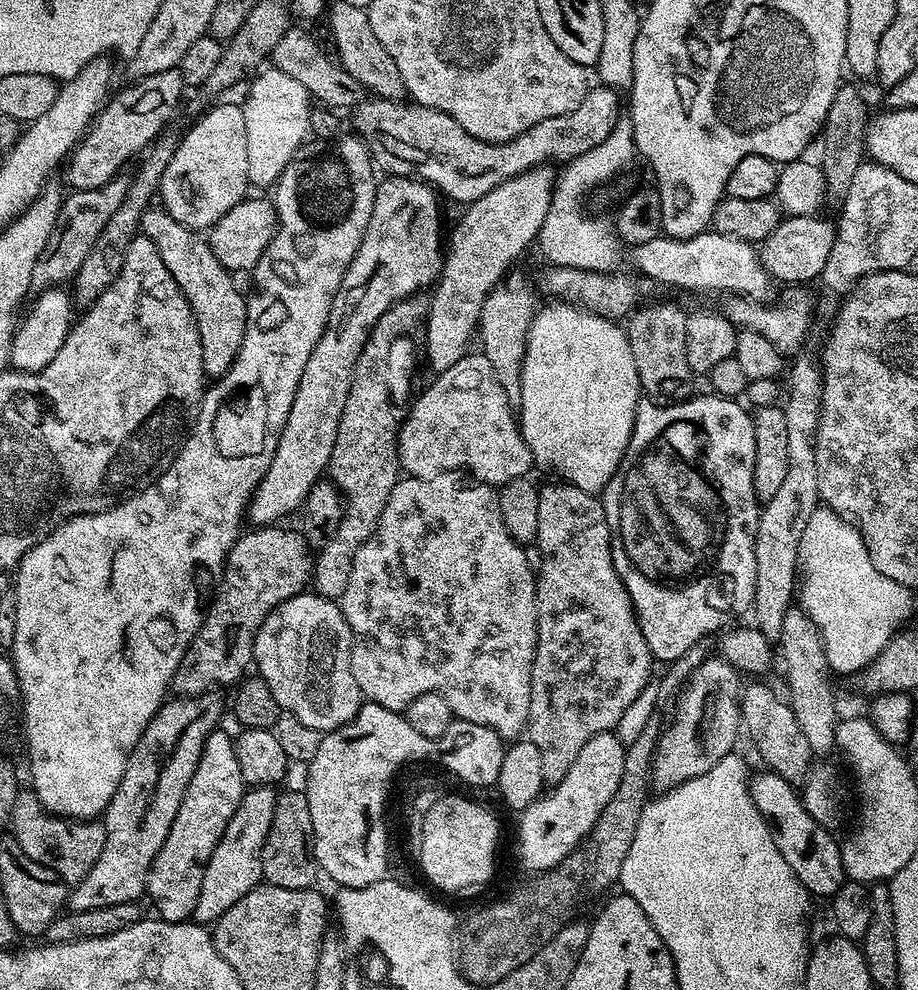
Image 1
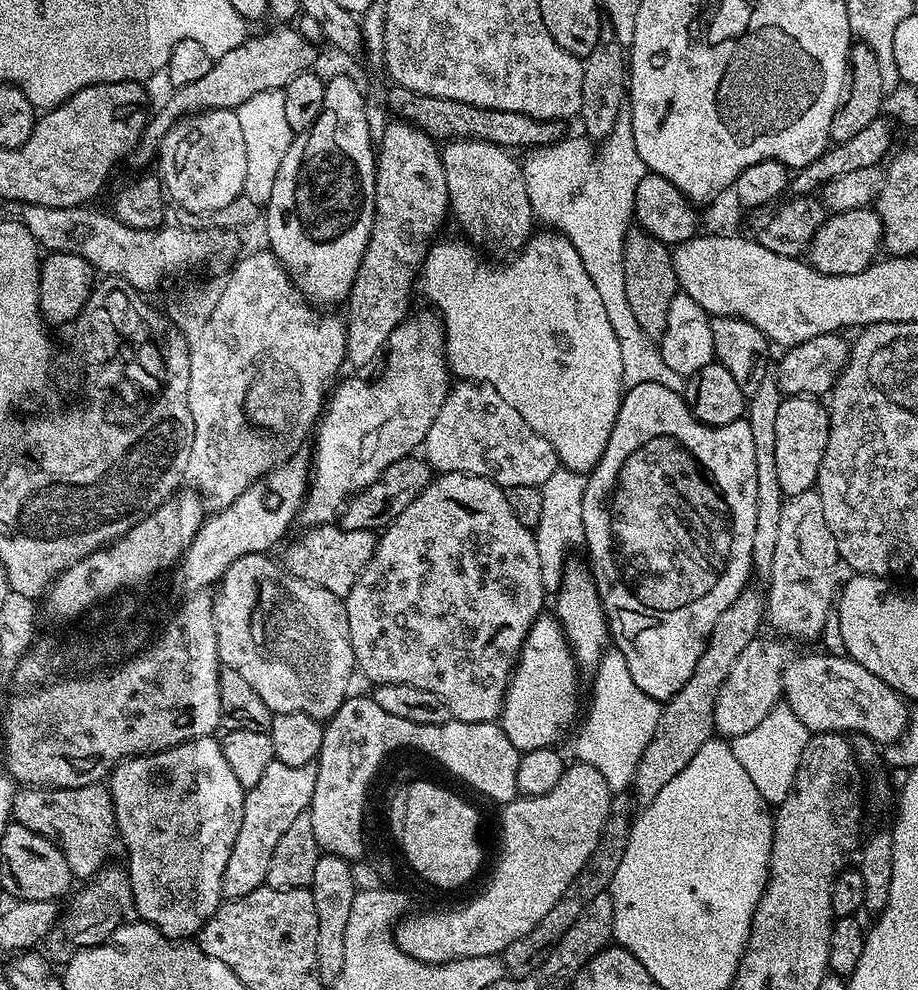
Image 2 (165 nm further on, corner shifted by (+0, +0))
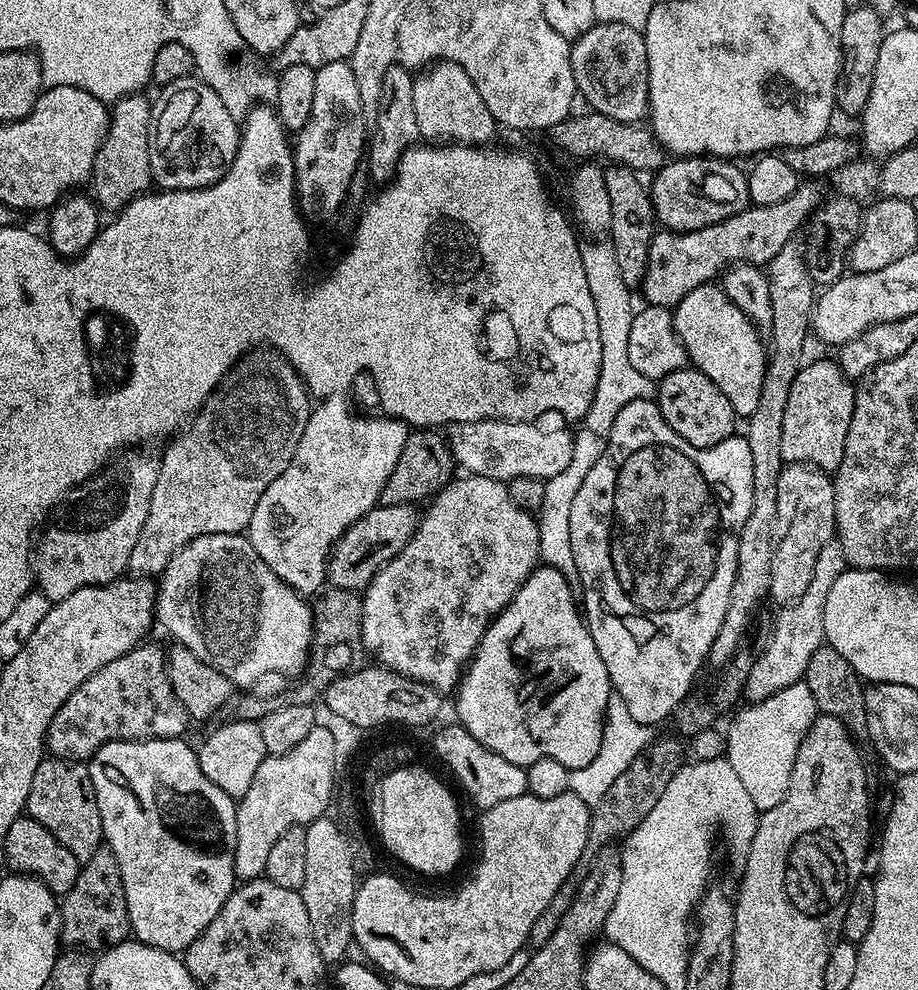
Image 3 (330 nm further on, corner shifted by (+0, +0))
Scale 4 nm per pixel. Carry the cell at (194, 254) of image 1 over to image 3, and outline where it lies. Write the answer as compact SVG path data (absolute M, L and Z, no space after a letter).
M144 94L122 96L110 108L108 133L94 158L91 191L101 209L119 210L153 187L150 170L150 142L154 123L154 104Z

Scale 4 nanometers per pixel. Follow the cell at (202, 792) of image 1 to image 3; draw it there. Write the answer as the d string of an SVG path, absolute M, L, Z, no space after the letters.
M187 739L175 740L111 740L106 742L92 756L88 764L88 773L94 782L94 794L98 798L98 810L102 814L102 830L104 831L104 844L118 858L118 866L122 874L122 882L126 890L126 906L128 907L128 923L130 932L142 944L149 944L158 950L183 953L214 922L214 914L222 910L226 898L237 887L236 871L234 870L234 842L236 841L236 805L233 797L227 796L206 774L202 774L200 757L197 749L187 744Z

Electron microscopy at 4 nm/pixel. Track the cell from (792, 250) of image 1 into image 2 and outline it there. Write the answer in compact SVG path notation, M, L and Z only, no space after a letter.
M871 207L845 212L833 212L814 234L806 253L807 263L822 274L841 276L865 272L877 259L884 239L884 227L880 215Z

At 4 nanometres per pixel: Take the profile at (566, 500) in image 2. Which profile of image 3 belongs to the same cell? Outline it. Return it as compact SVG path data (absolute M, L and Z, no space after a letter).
M582 428L573 437L574 452L565 470L556 474L554 478L545 481L545 501L542 502L537 515L539 526L539 552L541 561L547 566L558 569L570 580L576 577L576 567L574 566L574 554L570 541L570 513L575 495L578 494L579 487L586 480L586 474L590 474L590 469L598 462L602 454L605 453L607 439L595 434L594 431Z

